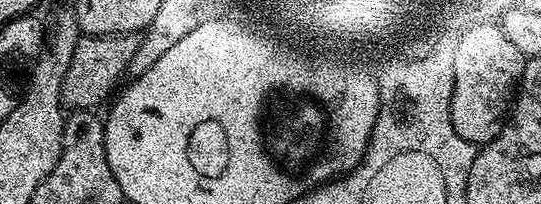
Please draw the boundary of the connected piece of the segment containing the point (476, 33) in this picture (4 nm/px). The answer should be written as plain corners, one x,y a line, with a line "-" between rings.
495,21
483,22
469,30
459,31
454,50
454,88
450,100
450,120
454,124
454,132
458,132
462,140
483,144
493,142
498,137
520,85
525,61
524,54
518,52
518,47
511,40
506,40
506,32
502,32
502,28

